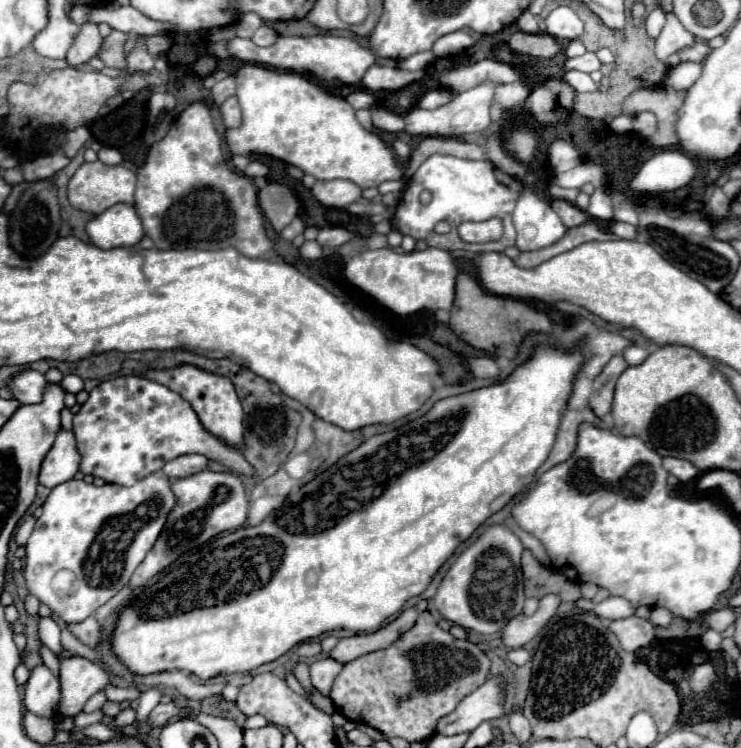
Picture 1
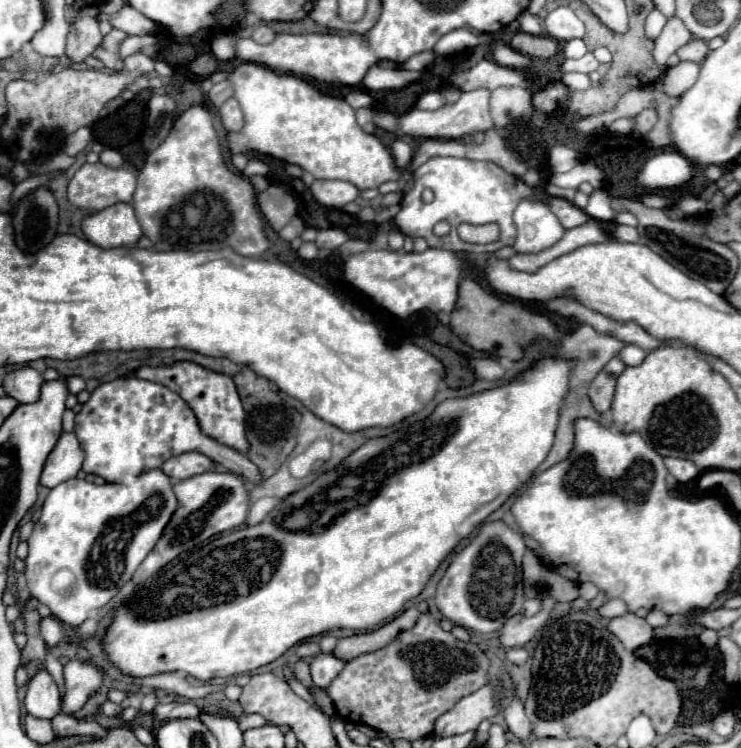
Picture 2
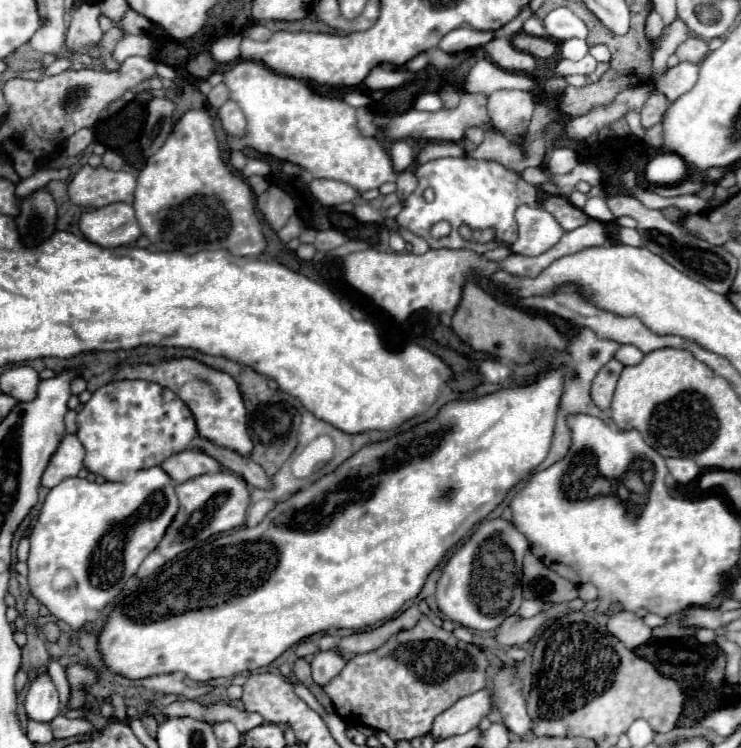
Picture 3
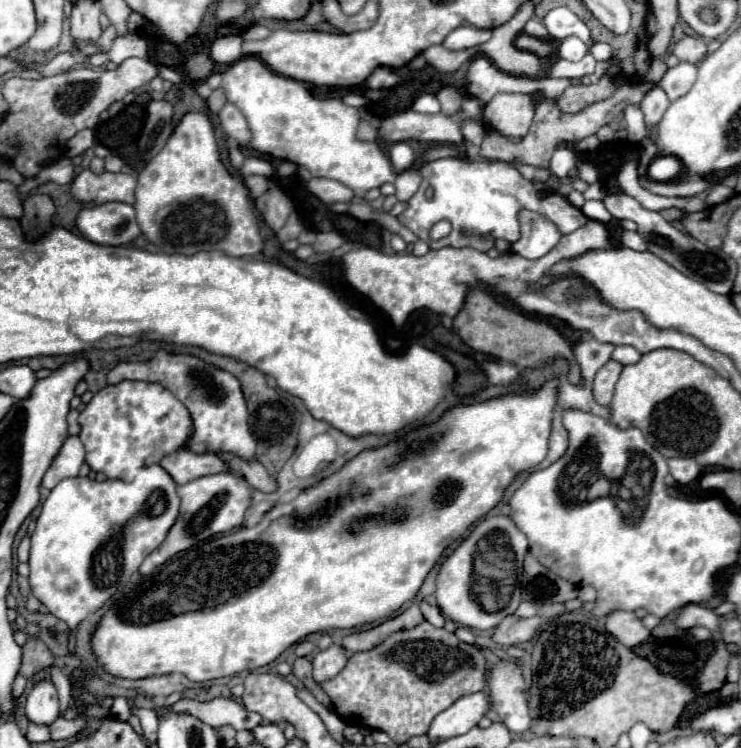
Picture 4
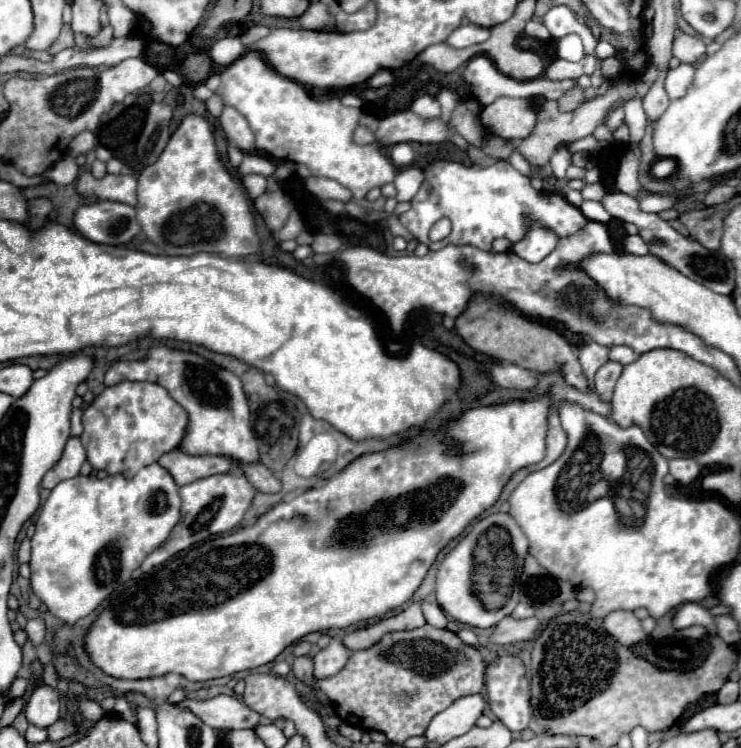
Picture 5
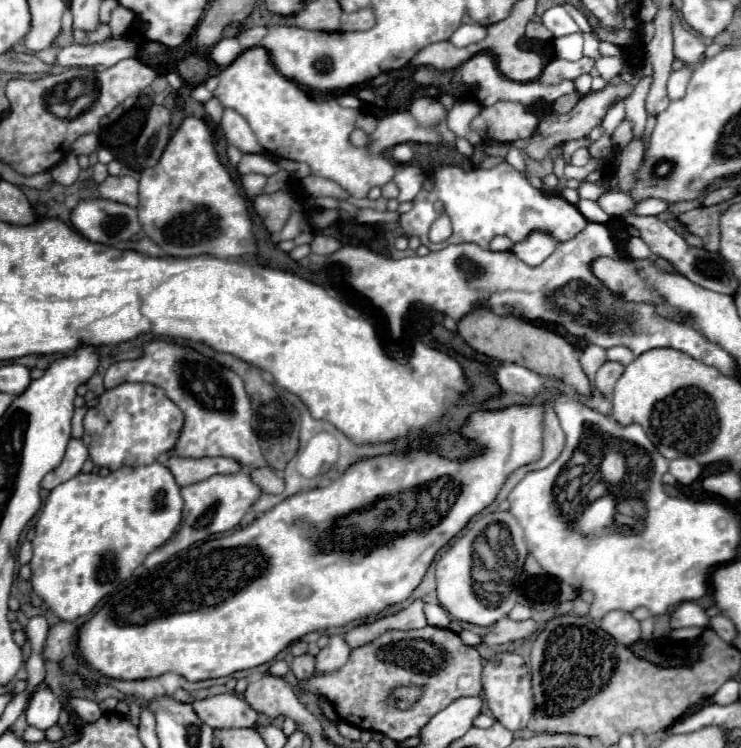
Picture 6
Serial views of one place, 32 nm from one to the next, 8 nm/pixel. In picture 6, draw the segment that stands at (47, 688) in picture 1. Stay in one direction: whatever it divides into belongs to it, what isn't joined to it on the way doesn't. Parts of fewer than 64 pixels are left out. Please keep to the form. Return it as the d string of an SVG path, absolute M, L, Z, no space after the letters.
M38 690L28 702L26 718L30 726L38 730L48 730L58 722L60 710L62 710L62 702L52 690Z

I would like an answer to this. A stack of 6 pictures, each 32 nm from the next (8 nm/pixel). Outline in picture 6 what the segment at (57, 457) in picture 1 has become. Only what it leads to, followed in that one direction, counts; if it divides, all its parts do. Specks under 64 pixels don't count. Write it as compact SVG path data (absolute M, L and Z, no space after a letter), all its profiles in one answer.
M72 438L68 442L68 448L66 448L66 454L64 454L62 464L56 470L52 470L52 472L48 472L44 476L42 488L54 490L58 484L74 478L82 470L82 464L86 462L86 458L88 458L88 448L84 446L84 442Z

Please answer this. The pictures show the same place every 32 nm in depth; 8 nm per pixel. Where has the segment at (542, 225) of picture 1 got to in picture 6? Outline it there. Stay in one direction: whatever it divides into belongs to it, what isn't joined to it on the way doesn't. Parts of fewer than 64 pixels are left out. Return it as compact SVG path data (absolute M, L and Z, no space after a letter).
M532 232L532 236L528 236L524 242L514 244L512 252L528 266L538 266L542 264L556 248L556 240L552 240L552 236L542 234L542 232Z

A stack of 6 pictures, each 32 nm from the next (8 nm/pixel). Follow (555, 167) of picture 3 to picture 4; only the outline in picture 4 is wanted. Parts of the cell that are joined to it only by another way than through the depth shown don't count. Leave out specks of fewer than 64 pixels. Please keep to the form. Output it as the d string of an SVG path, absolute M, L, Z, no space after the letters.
M558 148L552 156L552 176L564 178L570 168L574 168L574 152L570 148Z

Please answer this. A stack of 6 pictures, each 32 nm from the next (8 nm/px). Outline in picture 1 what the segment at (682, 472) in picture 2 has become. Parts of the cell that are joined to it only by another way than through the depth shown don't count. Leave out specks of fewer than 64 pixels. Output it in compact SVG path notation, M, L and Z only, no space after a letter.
M664 458L664 468L670 474L674 474L680 482L688 482L688 480L692 480L700 474L698 468L692 462L682 460L682 458Z

